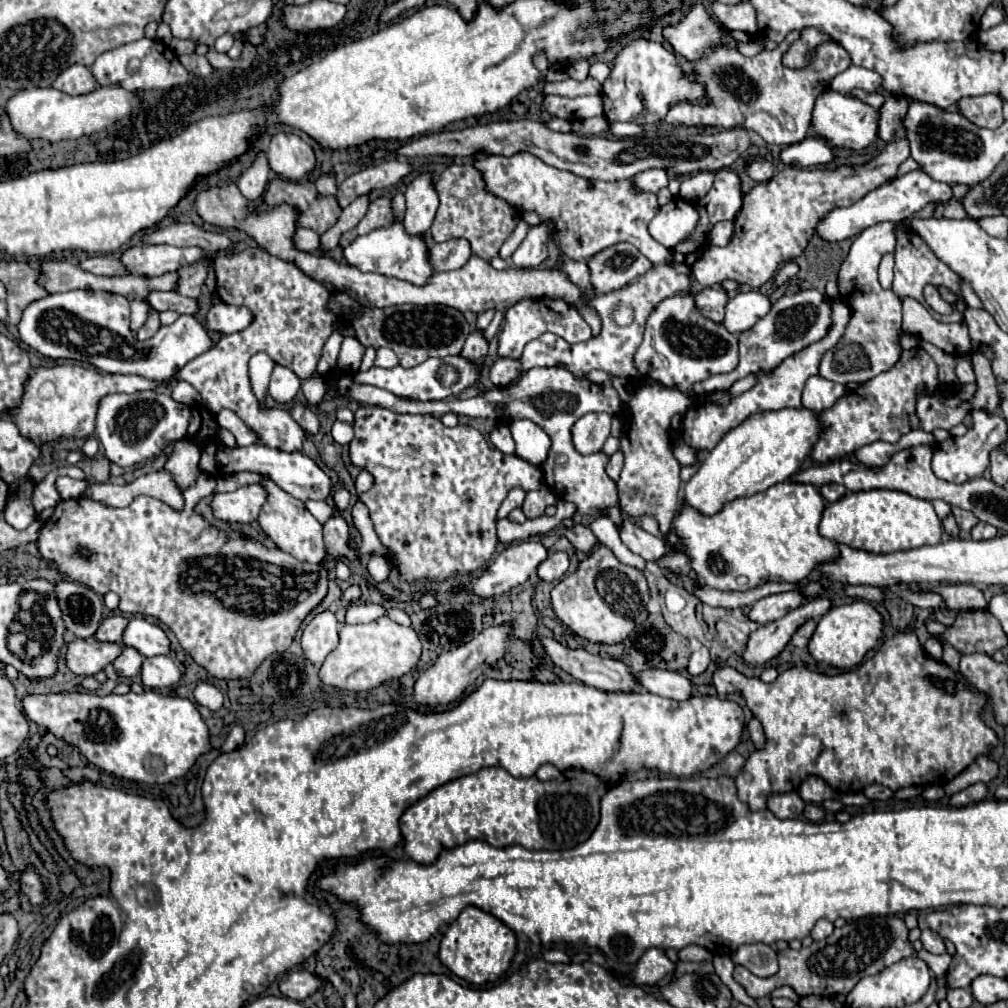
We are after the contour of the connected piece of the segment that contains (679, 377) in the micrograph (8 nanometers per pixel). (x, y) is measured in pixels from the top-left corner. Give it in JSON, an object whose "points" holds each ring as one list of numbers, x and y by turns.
{"points":[[674,295,672,299,664,299,658,303,648,317,644,341,636,349,634,365,642,377,650,377,660,381,666,387,692,393,692,385,698,381,708,379,714,373,730,373,738,363,738,339,730,331,726,331,724,325,712,323,710,319,704,319,700,311,696,311,696,305,692,303,692,295]]}

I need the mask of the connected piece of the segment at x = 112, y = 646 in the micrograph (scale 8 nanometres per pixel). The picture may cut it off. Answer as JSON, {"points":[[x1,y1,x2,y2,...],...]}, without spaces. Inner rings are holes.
{"points":[[76,639,66,645,66,665,76,675,96,675,120,655,118,643,100,643,96,639]]}

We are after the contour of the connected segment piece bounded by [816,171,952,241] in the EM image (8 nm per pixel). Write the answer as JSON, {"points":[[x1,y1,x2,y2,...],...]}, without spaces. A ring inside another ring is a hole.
{"points":[[910,171,904,177,896,177,890,183,884,183,878,189,870,191,870,195,866,195,864,199,860,199,848,207,836,207,830,213,826,213,816,225,816,235,822,237,824,241,846,241,846,239,862,233,866,227,872,227,880,221,906,219,912,213,926,207,930,201,944,205,950,199,952,199,952,189,946,183,934,181,932,177,924,175,924,171]]}

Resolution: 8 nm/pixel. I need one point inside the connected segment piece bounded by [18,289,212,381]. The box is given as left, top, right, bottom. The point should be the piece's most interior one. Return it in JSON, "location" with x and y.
{"location":[94,326]}

